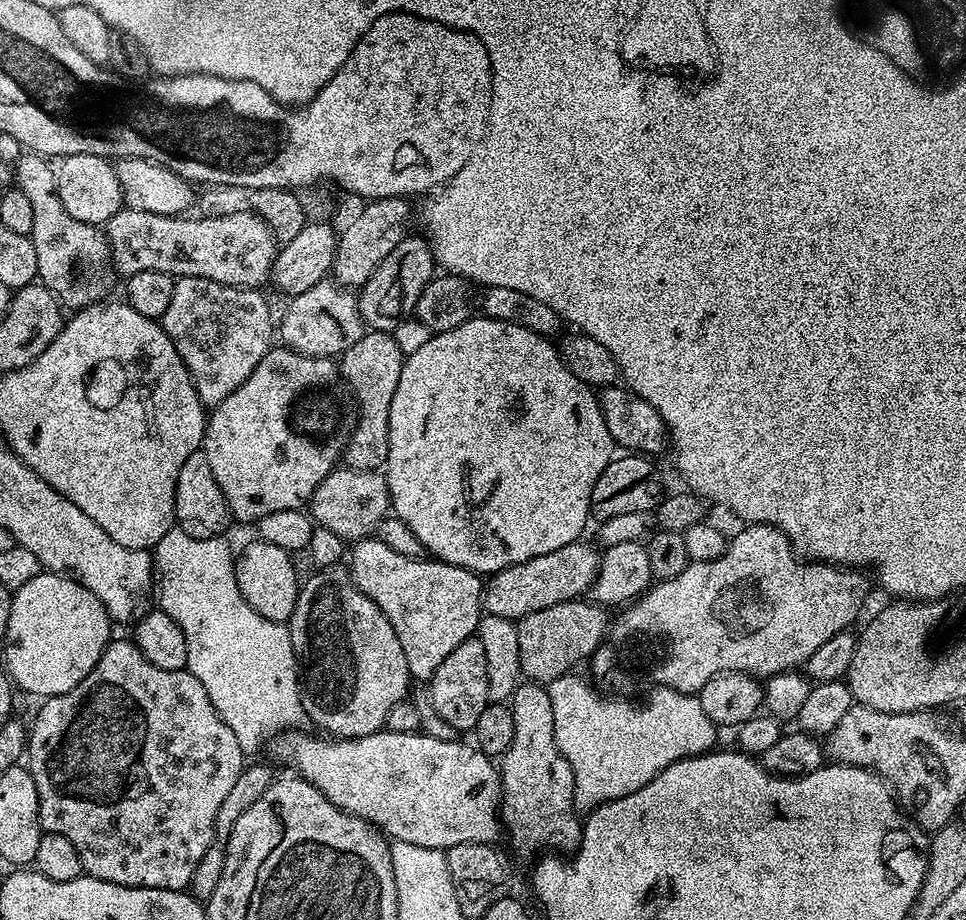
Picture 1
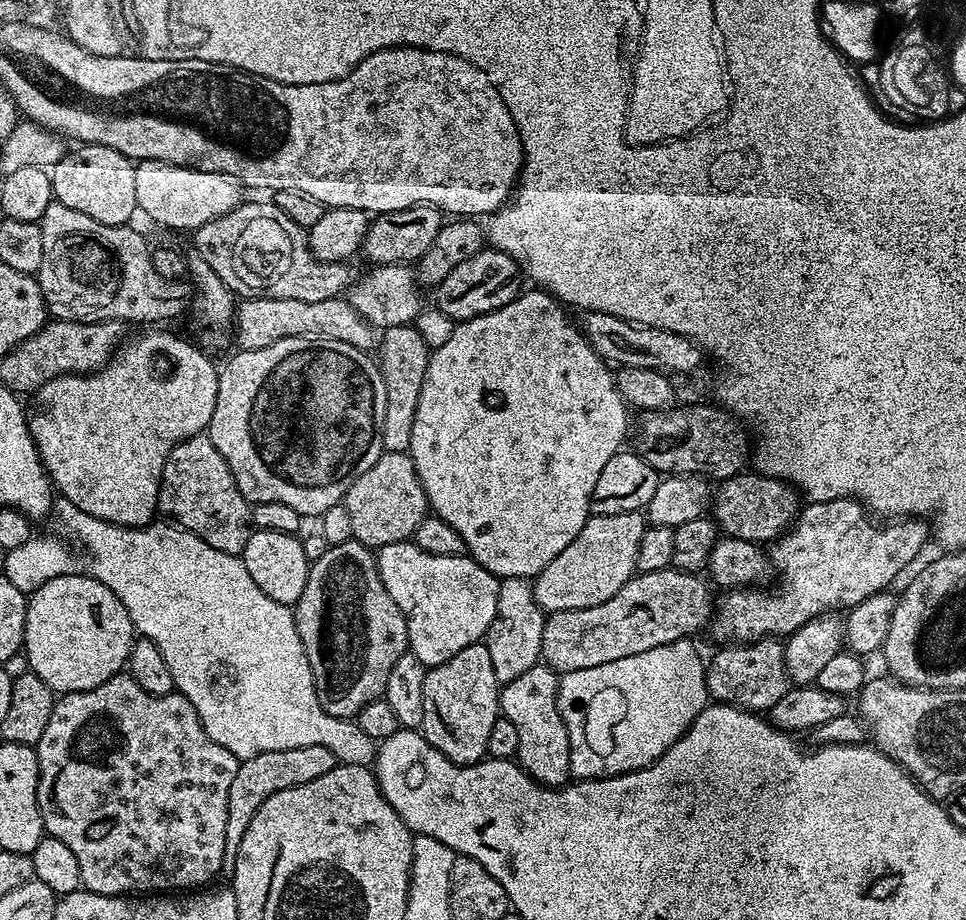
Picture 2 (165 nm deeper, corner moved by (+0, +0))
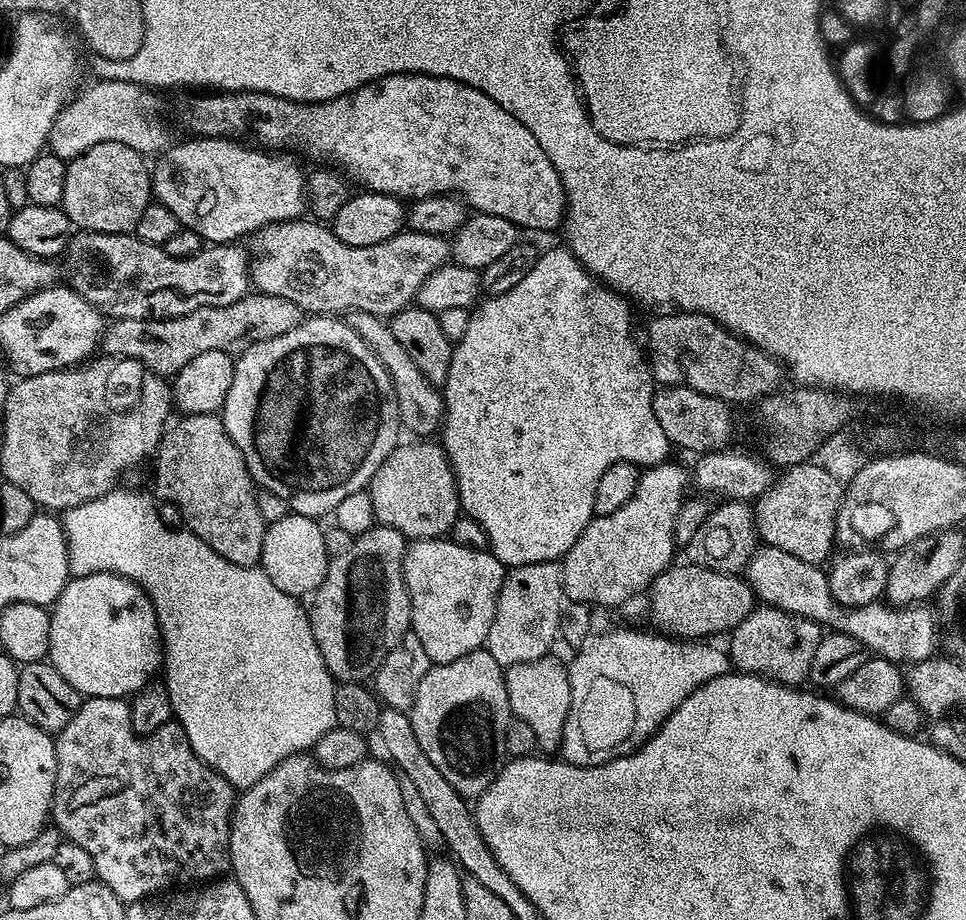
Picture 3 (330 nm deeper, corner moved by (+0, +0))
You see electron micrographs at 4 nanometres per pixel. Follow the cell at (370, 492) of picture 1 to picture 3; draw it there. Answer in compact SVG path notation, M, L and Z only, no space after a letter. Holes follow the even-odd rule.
M424 438L419 442L412 442L416 444L407 444L407 442L397 444L396 449L386 458L386 462L378 466L378 470L372 475L372 480L366 489L370 498L370 506L374 506L376 524L398 530L398 534L402 534L408 542L447 537L456 519L462 515L456 479L448 456L439 443L431 444L432 442L431 439Z

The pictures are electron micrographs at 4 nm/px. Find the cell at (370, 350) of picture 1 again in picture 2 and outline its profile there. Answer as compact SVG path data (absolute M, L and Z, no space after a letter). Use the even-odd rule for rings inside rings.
M412 324L383 329L378 340L378 363L386 382L386 422L382 422L382 442L386 452L407 452L410 430L414 430L414 410L418 410L418 394L426 378L430 350L422 342L422 334Z

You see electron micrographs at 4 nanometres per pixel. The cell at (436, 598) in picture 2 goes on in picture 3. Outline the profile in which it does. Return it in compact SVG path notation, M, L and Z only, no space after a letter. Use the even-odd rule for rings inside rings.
M441 538L438 540L414 540L404 549L404 581L408 587L408 597L412 603L412 627L418 642L422 642L426 654L431 658L433 664L445 664L454 662L454 658L462 658L471 652L481 651L487 645L490 634L490 622L494 622L494 610L498 606L498 594L502 590L502 582L506 575L504 564L498 557L493 556L487 550L470 550L466 546L456 544L451 538Z

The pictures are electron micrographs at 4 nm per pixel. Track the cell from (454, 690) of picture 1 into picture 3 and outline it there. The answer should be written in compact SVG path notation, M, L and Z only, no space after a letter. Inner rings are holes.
M487 650L471 652L462 658L454 658L454 662L433 664L428 669L426 678L418 682L418 694L414 694L414 702L410 709L414 735L418 738L418 746L426 750L426 758L434 762L434 766L454 786L454 790L465 798L475 798L484 793L494 782L506 763L506 726L514 719L510 698L506 694L504 669L494 662L494 654Z

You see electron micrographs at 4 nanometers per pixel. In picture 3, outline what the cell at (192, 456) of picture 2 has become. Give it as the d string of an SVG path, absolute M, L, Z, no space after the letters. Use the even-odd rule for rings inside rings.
M184 414L179 418L181 420L160 437L160 445L154 453L155 499L173 504L188 523L185 524L187 531L202 538L202 542L206 542L214 554L222 554L226 562L257 567L266 525L262 514L258 514L257 489L238 446L230 442L230 434L226 434L226 426L219 415Z

